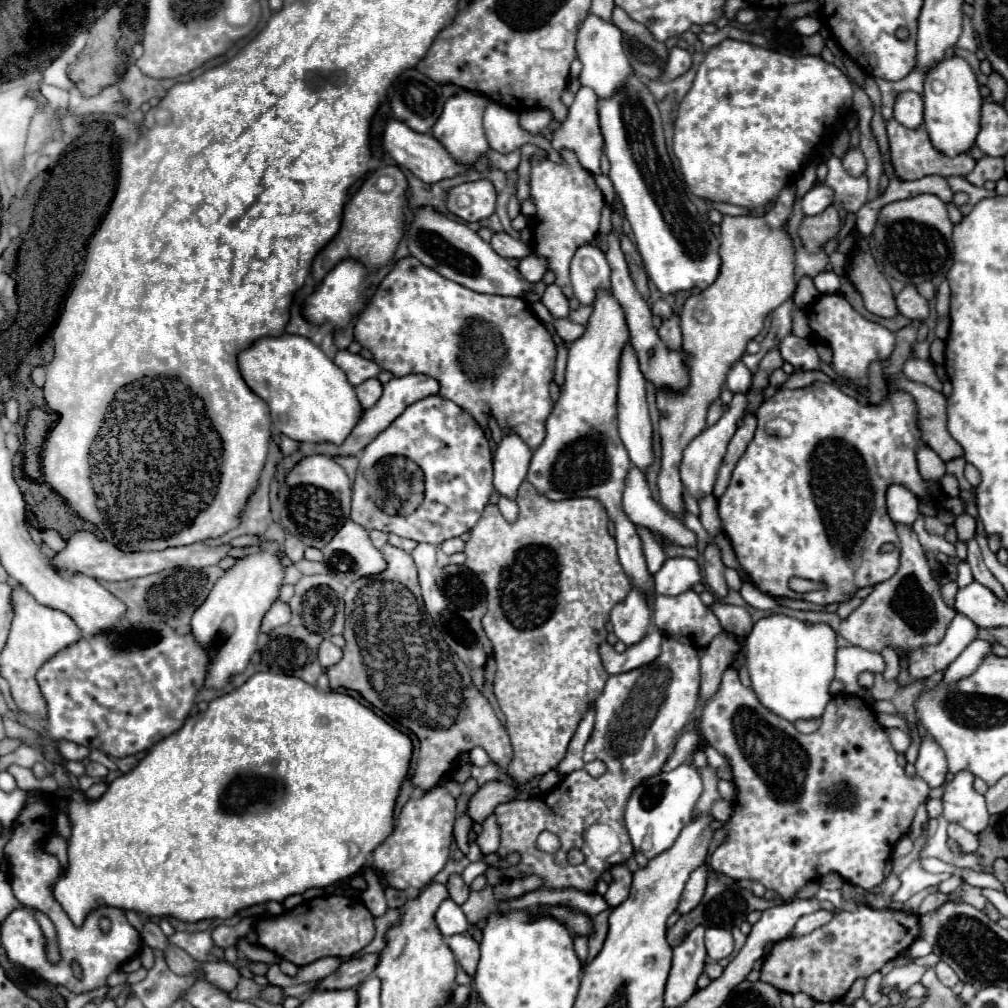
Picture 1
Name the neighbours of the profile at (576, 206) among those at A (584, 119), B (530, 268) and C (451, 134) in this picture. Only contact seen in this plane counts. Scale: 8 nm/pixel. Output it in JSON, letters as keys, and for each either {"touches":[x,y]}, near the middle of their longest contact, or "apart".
{"A":{"touches":[577,160]},"B":{"touches":[543,256]},"C":"apart"}

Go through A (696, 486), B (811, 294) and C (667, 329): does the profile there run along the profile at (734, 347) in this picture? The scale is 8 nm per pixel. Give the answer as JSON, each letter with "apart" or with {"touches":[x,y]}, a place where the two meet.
{"A":{"touches":[681,458]},"B":{"touches":[794,290]},"C":{"touches":[680,329]}}

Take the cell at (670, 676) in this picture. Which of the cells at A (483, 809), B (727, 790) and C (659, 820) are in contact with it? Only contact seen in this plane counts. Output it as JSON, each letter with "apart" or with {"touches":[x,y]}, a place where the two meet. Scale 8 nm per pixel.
{"A":{"touches":[501,803]},"B":"apart","C":{"touches":[626,806]}}

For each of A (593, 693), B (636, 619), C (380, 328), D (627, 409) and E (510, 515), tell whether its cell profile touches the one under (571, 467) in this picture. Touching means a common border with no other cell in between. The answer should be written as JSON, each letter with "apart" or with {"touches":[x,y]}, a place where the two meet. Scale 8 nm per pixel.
{"A":{"touches":[569,497]},"B":{"touches":[640,589]},"C":{"touches":[545,428]},"D":{"touches":[617,409]},"E":"apart"}

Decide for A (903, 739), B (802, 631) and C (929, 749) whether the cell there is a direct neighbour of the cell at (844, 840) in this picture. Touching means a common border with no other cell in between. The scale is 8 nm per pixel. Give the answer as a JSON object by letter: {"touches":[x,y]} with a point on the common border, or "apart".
{"A":{"touches":[891,743]},"B":{"touches":[768,708]},"C":{"touches":[924,780]}}

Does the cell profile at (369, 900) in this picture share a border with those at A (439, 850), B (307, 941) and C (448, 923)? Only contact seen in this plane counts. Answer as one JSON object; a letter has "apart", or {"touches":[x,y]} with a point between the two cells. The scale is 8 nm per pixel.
{"A":{"touches":[377,871]},"B":{"touches":[366,907]},"C":"apart"}

